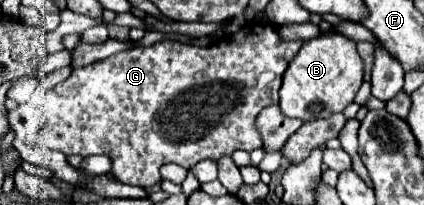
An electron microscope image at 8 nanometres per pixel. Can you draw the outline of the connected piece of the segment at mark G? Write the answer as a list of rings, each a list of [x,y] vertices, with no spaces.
[[[248,22],[246,26],[242,26],[236,34],[228,36],[226,40],[220,40],[216,44],[210,44],[210,46],[192,46],[192,44],[180,44],[180,42],[172,42],[172,40],[162,40],[158,44],[152,44],[148,48],[132,48],[132,50],[126,50],[126,52],[120,52],[120,54],[114,54],[106,60],[98,60],[94,64],[88,64],[88,66],[82,66],[82,68],[72,68],[72,74],[66,82],[58,84],[54,89],[47,93],[45,103],[43,107],[38,109],[36,113],[36,105],[28,105],[28,100],[31,94],[29,86],[26,86],[22,90],[22,100],[17,102],[19,106],[22,106],[22,123],[27,125],[31,131],[31,143],[22,147],[21,150],[58,150],[66,156],[72,156],[72,154],[80,154],[80,156],[90,156],[90,154],[106,154],[112,158],[112,174],[124,182],[124,184],[134,184],[134,186],[142,186],[142,188],[148,188],[148,186],[154,186],[160,182],[160,166],[162,164],[168,164],[168,162],[176,162],[184,168],[192,168],[196,166],[200,160],[204,158],[214,158],[218,160],[220,156],[224,154],[232,154],[234,150],[246,150],[246,152],[252,152],[256,148],[262,146],[262,140],[260,140],[260,134],[254,130],[254,120],[256,116],[260,114],[262,108],[270,106],[270,104],[278,104],[278,90],[280,90],[280,84],[282,84],[282,74],[286,70],[286,66],[290,64],[290,60],[296,56],[296,52],[300,50],[300,46],[304,44],[306,40],[284,40],[280,30],[274,26],[274,24],[260,24],[260,22]]]

